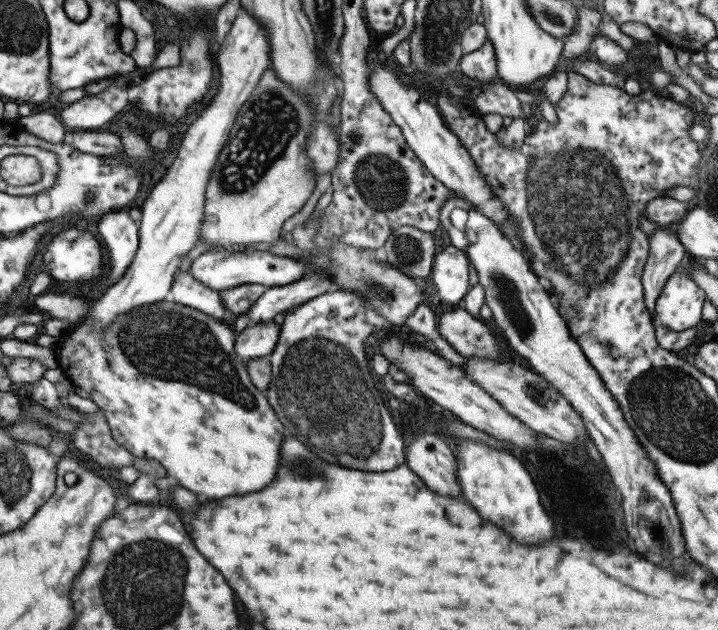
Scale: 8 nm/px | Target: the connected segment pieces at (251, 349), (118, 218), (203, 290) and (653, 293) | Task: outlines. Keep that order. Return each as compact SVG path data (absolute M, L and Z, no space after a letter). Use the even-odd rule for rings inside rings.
M273 321L247 327L237 334L234 351L246 366L247 360L269 356L275 350L278 336L280 326Z
M124 210L104 214L97 224L100 238L108 250L110 258L110 272L101 280L93 283L93 289L85 296L94 300L106 288L112 286L122 278L123 272L134 260L139 247L139 228L136 222Z
M176 271L169 297L178 304L195 308L221 321L226 314L223 302L216 290L196 280L189 271Z
M658 229L649 236L649 255L643 268L645 305L650 316L656 316L655 302L660 296L666 281L676 272L686 249L676 234L669 229Z

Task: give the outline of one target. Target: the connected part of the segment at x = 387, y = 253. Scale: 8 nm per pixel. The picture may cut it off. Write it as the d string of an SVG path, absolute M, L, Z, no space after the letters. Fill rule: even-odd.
M402 226L392 231L381 253L406 276L426 279L432 272L436 246L432 233Z

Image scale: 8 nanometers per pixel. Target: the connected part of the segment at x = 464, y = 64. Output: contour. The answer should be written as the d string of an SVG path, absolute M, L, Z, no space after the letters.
M489 40L474 52L466 53L460 61L462 74L486 84L497 80L497 60L494 47Z

